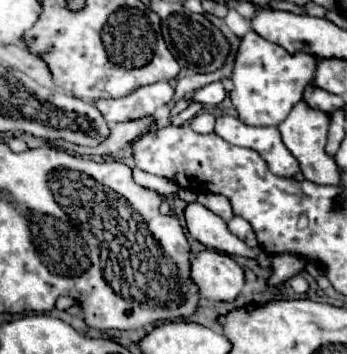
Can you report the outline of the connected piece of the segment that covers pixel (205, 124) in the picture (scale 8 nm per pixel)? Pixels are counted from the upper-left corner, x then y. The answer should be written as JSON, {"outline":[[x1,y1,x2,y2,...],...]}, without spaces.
{"outline":[[207,111,195,115,193,121,191,121,191,129,193,129,195,133,209,135,209,133,213,133,213,129,215,129,215,117,213,117,211,113,207,113]]}

